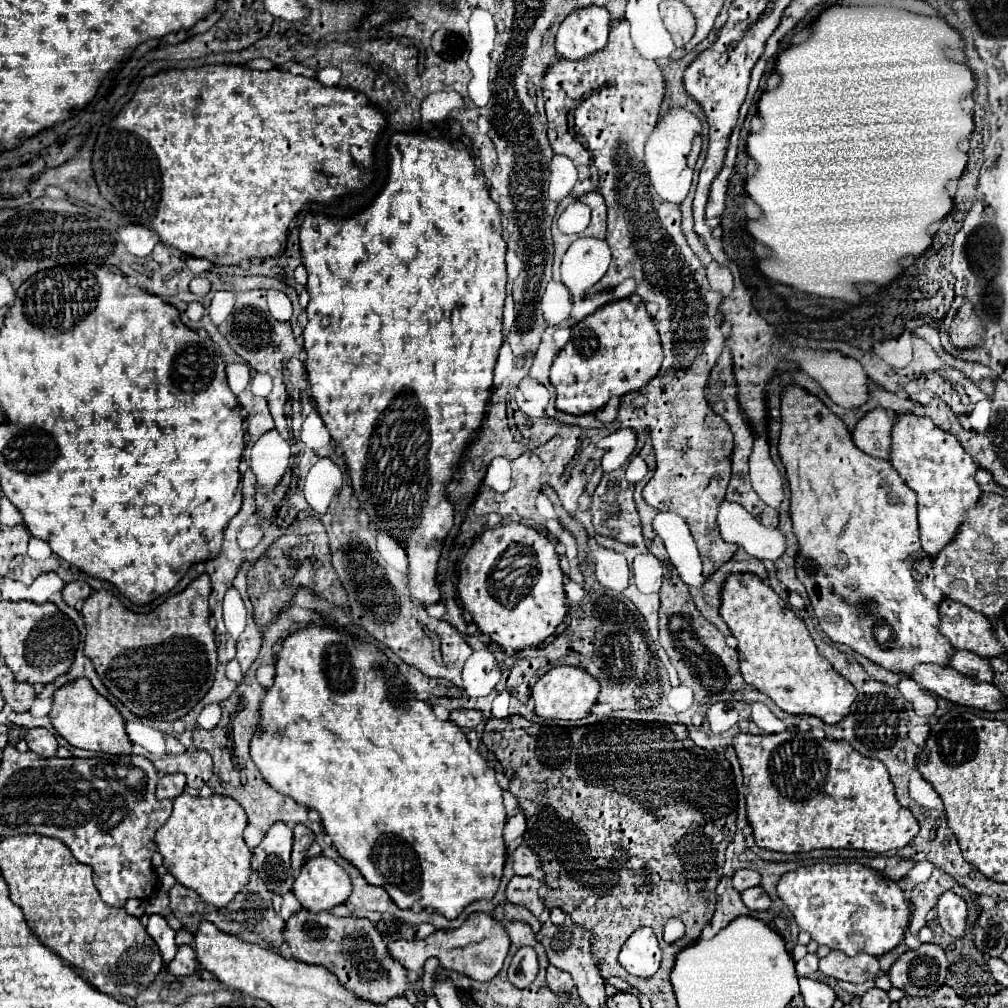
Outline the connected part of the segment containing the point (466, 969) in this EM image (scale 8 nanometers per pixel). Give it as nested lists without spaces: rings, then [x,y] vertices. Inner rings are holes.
[[[474,912],[472,916],[468,916],[468,920],[464,920],[464,924],[460,928],[436,930],[434,934],[430,934],[424,940],[388,942],[390,954],[400,964],[404,964],[410,972],[422,972],[424,962],[430,956],[436,956],[440,960],[442,968],[462,972],[462,974],[466,974],[474,980],[480,980],[480,982],[488,982],[500,972],[500,968],[506,960],[508,948],[510,948],[510,938],[508,938],[504,926],[496,920],[492,920],[492,916],[486,912]]]

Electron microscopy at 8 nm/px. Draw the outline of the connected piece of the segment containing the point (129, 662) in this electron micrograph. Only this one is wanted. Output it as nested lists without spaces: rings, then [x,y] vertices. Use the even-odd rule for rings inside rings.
[[[200,574],[176,596],[170,596],[164,604],[148,614],[138,614],[128,610],[112,592],[98,590],[92,592],[82,606],[82,616],[86,624],[86,646],[84,654],[94,662],[94,668],[104,682],[104,686],[114,694],[132,714],[146,716],[154,720],[178,720],[188,710],[192,710],[204,694],[212,688],[216,674],[216,642],[214,630],[210,628],[210,608],[208,596],[212,592],[208,576]]]

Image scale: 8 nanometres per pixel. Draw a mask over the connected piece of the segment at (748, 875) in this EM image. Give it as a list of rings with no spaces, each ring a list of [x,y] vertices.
[[[736,870],[732,876],[732,886],[736,892],[744,892],[746,888],[752,888],[758,884],[760,884],[760,874],[756,870]]]

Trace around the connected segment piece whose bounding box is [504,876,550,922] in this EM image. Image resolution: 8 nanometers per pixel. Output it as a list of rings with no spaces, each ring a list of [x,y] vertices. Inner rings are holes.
[[[514,876],[506,886],[506,900],[518,906],[526,906],[540,922],[546,922],[550,912],[544,908],[542,896],[540,896],[542,882],[530,878],[530,876]]]

